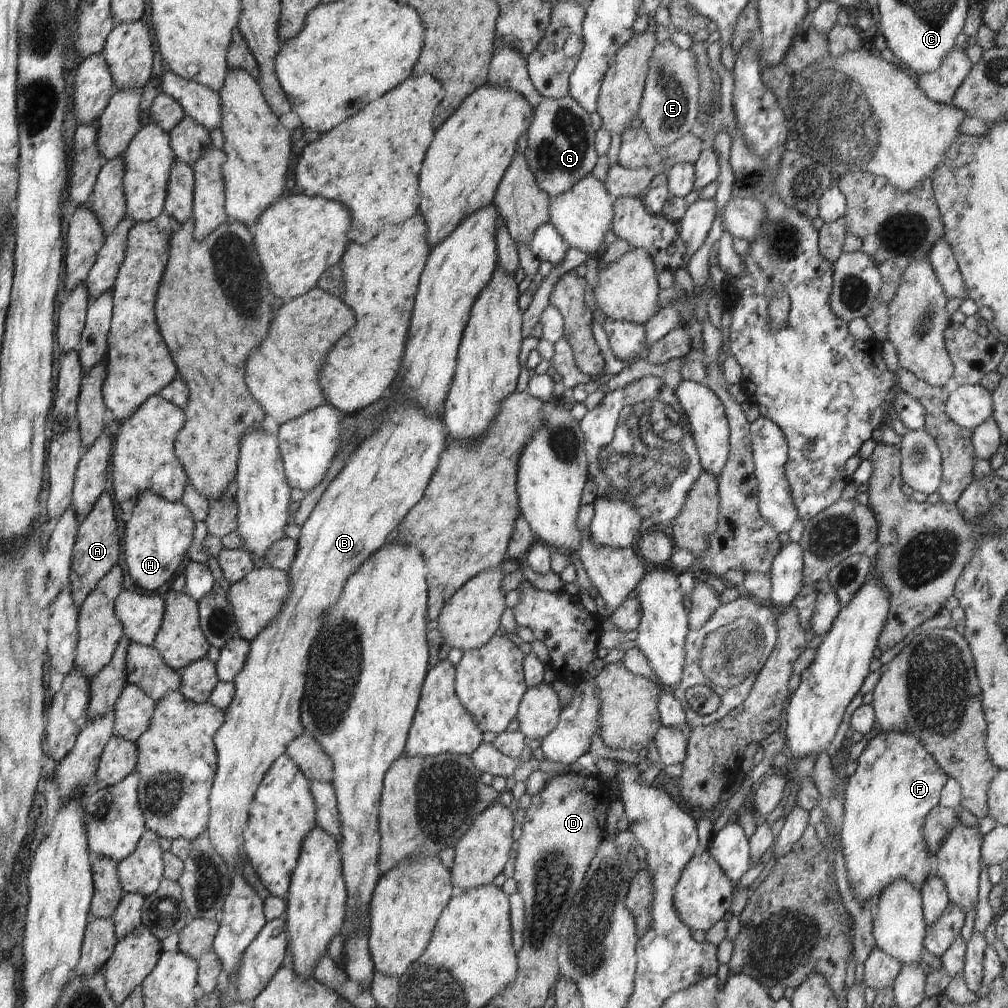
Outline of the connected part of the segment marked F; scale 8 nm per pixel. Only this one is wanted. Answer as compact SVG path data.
M881 730L869 740L856 761L856 770L849 776L845 786L844 816L839 838L855 897L859 901L873 900L874 897L878 900L882 890L898 879L906 879L910 884L923 884L930 875L935 874L935 857L925 847L921 830L926 815L939 804L947 776L913 734L897 730Z

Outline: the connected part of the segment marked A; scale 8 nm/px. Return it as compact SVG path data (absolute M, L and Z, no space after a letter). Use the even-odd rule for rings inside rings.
M109 486L110 490L104 491L96 501L96 504L93 506L93 509L90 511L90 514L87 514L87 517L82 521L82 524L79 526L78 532L76 533L76 542L73 548L73 561L71 564L71 573L69 576L69 588L71 589L71 595L74 601L74 604L80 608L82 606L82 603L87 599L87 596L94 590L94 587L100 582L100 579L103 579L112 569L113 567L117 566L118 560L118 554L120 554L120 538L118 537L118 533L116 531L116 518L114 517L114 502L112 502L112 491L111 487Z

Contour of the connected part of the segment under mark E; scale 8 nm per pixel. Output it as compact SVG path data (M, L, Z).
M670 39L656 43L649 60L647 77L636 116L642 120L641 126L646 129L648 138L655 147L672 144L690 133L694 123L698 122L701 73L691 50L681 49Z

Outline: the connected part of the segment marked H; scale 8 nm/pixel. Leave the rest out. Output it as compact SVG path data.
M151 490L139 494L134 510L126 517L124 530L124 562L134 584L156 592L176 576L193 540L195 521L182 501L167 501Z

